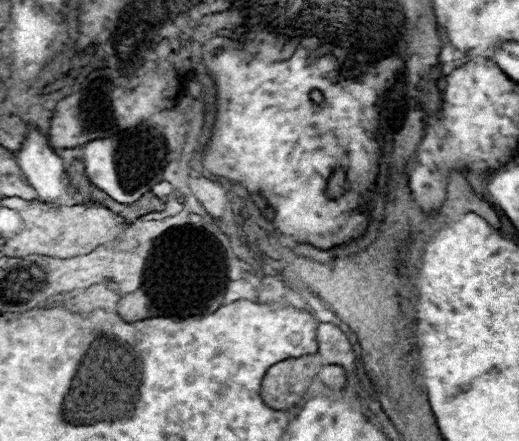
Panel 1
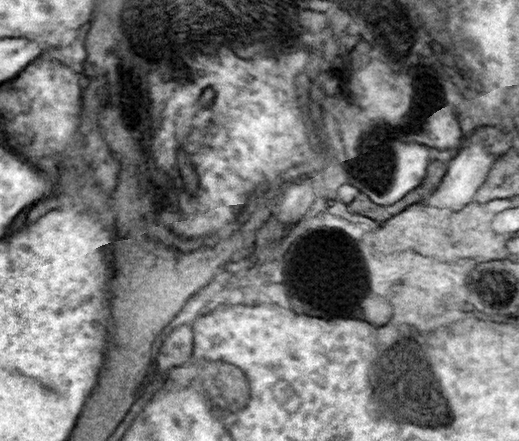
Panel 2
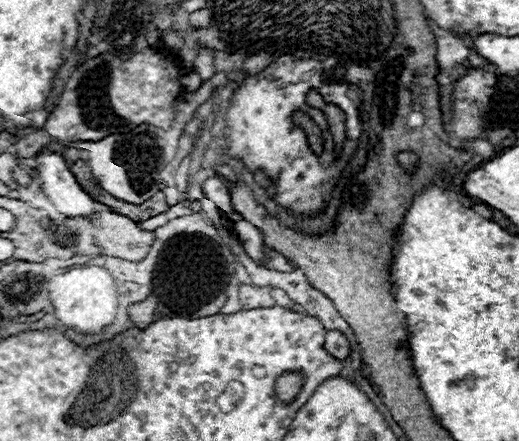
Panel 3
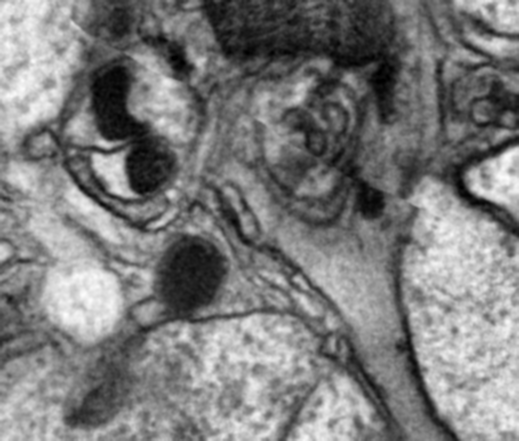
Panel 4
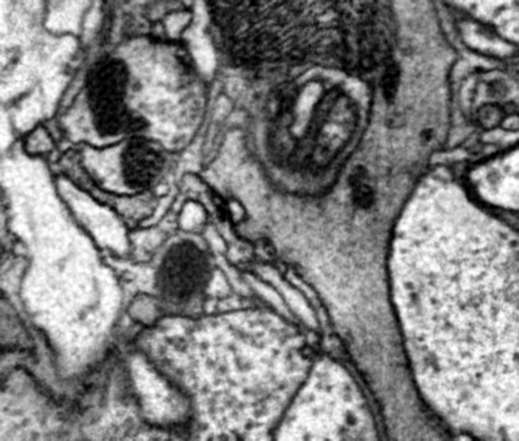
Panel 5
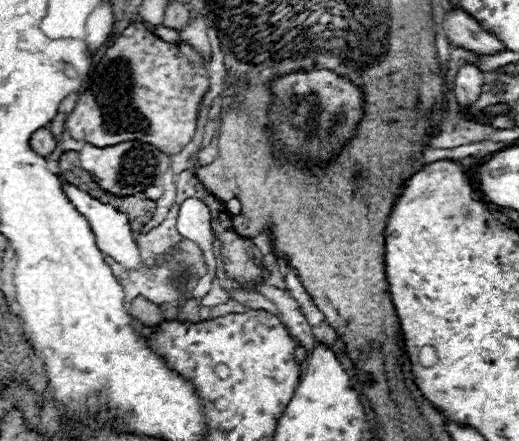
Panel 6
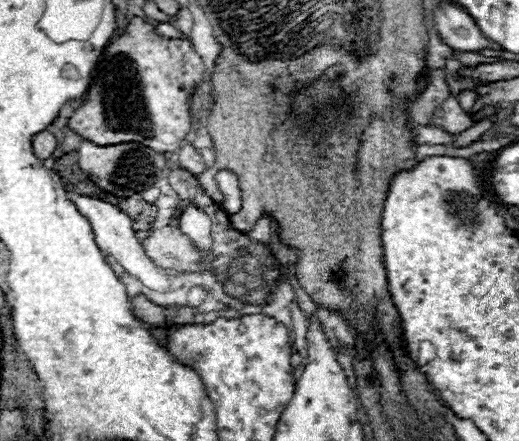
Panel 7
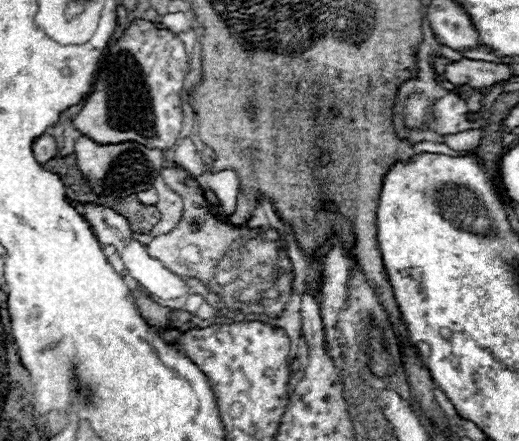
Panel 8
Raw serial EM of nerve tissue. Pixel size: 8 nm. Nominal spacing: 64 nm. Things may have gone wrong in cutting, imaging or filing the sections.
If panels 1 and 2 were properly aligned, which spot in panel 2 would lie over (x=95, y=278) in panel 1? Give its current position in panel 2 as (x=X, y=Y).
(x=416, y=280)

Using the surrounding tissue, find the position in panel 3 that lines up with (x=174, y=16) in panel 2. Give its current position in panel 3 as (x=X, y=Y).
(x=345, y=15)

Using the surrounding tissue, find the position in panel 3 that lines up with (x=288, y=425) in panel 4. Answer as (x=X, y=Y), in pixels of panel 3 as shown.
(x=287, y=423)

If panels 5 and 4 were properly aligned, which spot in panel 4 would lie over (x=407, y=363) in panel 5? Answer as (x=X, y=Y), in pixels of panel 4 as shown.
(x=414, y=368)

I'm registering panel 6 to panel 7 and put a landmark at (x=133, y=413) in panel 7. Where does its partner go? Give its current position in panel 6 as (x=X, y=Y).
(x=133, y=413)

